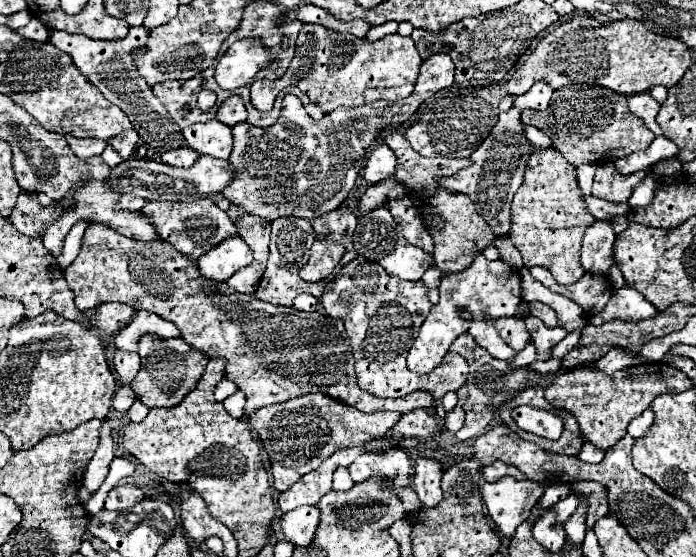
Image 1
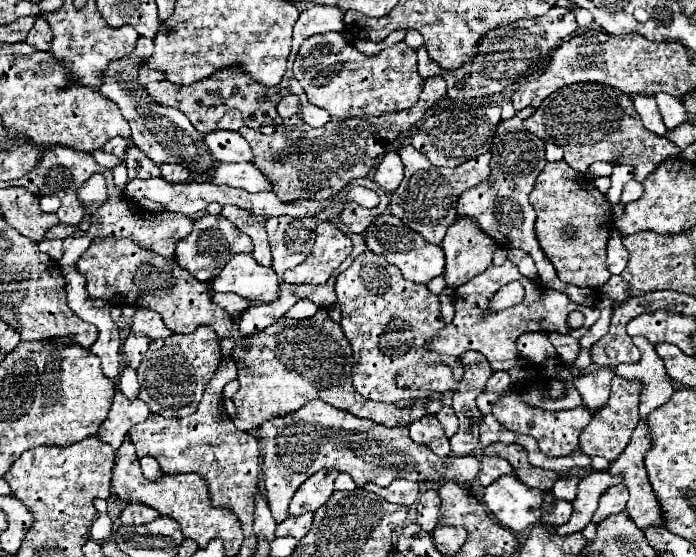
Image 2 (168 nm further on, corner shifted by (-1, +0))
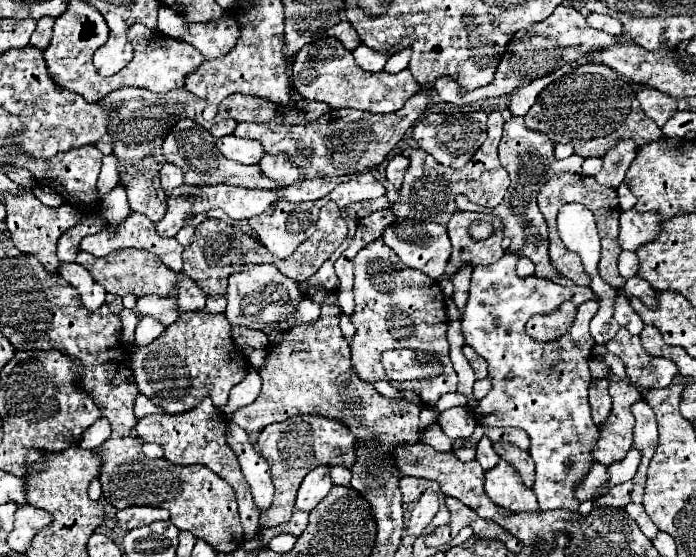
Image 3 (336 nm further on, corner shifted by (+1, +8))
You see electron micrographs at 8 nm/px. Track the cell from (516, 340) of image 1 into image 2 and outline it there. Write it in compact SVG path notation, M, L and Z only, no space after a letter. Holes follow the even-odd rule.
M522 334L518 340L516 340L516 348L518 352L530 360L532 364L540 364L544 358L550 358L550 356L556 356L556 350L554 346L550 344L548 340L548 334Z

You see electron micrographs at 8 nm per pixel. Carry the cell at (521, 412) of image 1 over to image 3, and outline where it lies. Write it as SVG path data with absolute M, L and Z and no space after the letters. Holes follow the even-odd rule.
M510 252L502 256L502 260L490 264L490 266L478 266L472 272L470 282L470 298L466 308L462 310L462 332L466 338L466 344L470 344L486 362L490 368L490 380L492 390L474 406L466 408L468 416L476 420L476 424L484 426L516 426L528 432L530 436L530 452L536 462L536 482L532 486L540 510L578 510L580 500L574 496L574 490L578 484L586 478L594 464L592 450L598 442L598 428L590 418L590 404L588 404L588 388L590 388L590 370L588 370L588 358L594 348L594 338L590 336L588 324L594 318L594 312L598 312L598 302L588 300L578 306L578 314L574 320L574 326L568 330L566 336L554 342L536 342L532 340L524 326L534 314L550 314L556 308L562 306L562 302L572 298L570 288L560 286L552 280L542 280L536 276L530 278L518 278L516 276L516 262L518 258ZM574 460L574 464L568 468L566 462Z

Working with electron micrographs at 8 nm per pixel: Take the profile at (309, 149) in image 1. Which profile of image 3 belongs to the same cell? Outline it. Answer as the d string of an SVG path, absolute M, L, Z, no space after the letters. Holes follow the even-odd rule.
M422 88L414 94L404 108L392 114L370 114L364 110L328 110L324 118L308 124L284 124L284 122L240 122L234 130L234 136L260 140L266 152L290 152L294 162L302 168L302 176L306 178L322 178L322 176L344 176L358 174L364 168L376 168L388 160L390 152L402 140L406 130L420 118L428 104L428 92Z

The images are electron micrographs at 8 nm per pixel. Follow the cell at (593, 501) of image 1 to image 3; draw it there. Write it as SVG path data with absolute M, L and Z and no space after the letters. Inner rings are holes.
M624 482L614 486L606 496L600 496L596 500L596 506L626 506L630 502L630 492L632 492L632 482Z

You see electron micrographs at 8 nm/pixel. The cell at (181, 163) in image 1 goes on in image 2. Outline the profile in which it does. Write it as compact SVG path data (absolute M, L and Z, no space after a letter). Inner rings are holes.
M162 164L160 166L162 170L162 178L170 184L178 184L178 182L188 182L190 180L190 170L182 164Z

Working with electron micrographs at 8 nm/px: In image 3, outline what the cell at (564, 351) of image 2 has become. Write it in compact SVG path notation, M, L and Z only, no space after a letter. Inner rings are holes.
M590 358L590 372L594 376L594 380L604 380L610 376L610 368L604 360L598 360L598 358Z

